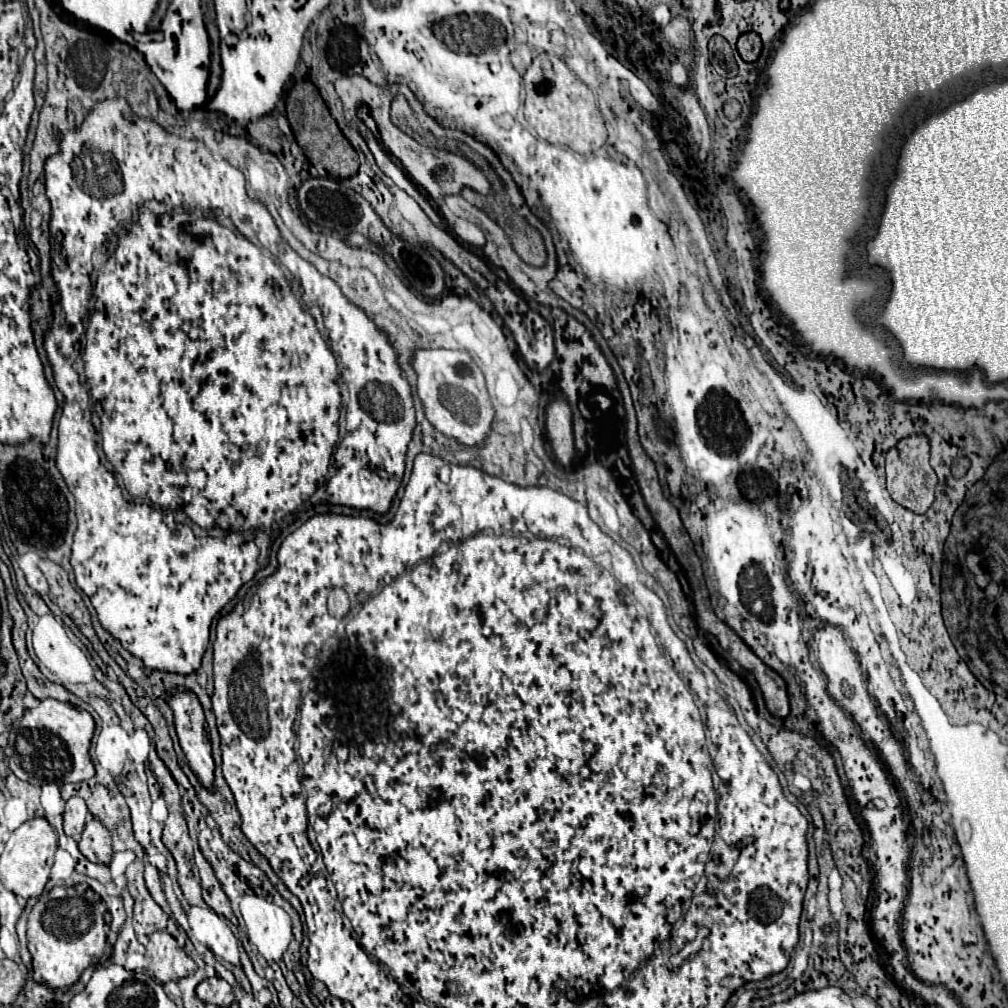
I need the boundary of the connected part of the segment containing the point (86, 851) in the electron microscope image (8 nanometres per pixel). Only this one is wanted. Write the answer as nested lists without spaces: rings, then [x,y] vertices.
[[[91,819],[81,835],[79,851],[93,863],[109,865],[113,851],[111,851],[111,833],[101,825],[99,819]]]

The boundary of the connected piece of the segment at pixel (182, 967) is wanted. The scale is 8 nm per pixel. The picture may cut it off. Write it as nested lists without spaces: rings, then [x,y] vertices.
[[[157,931],[149,937],[145,957],[151,963],[155,979],[161,983],[177,981],[181,977],[195,973],[197,969],[195,961],[177,945],[175,937],[165,931]]]

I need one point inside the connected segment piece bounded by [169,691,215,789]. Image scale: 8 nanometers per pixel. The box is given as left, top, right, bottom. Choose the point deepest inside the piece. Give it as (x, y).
(190, 723)

